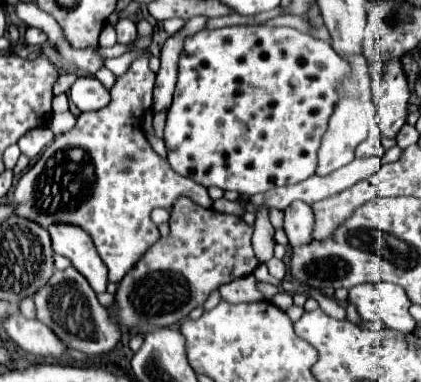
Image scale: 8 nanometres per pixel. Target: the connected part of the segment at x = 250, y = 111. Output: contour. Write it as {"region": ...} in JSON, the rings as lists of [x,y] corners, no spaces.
{"region":[[[205,28],[185,38],[177,64],[179,80],[165,124],[167,160],[177,174],[205,188],[219,186],[247,198],[277,186],[303,182],[315,174],[317,150],[339,100],[337,84],[351,70],[329,42],[295,28]]]}

